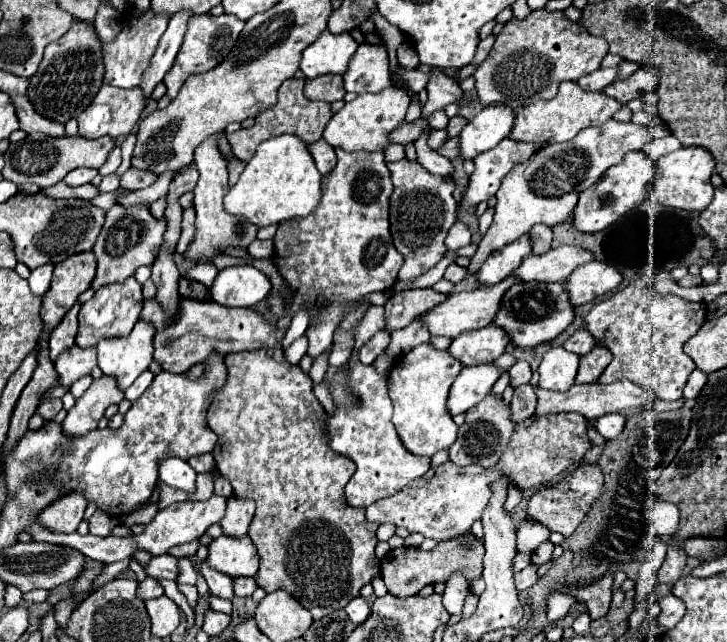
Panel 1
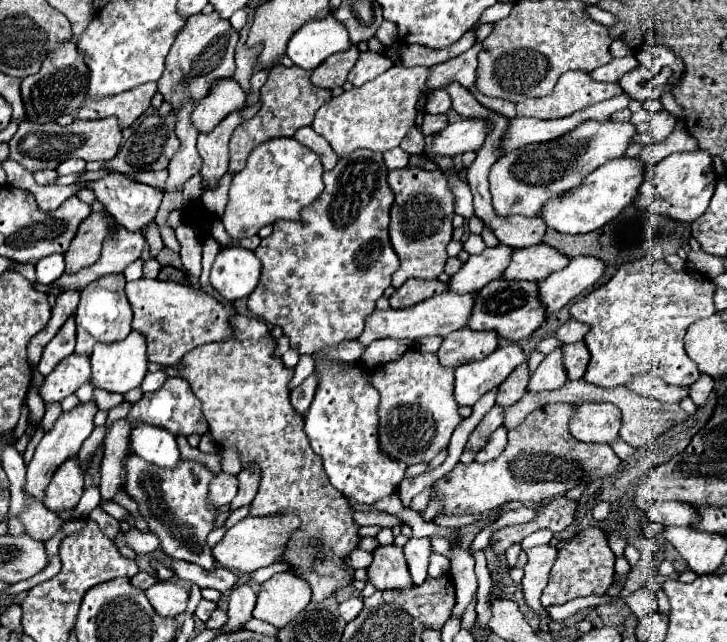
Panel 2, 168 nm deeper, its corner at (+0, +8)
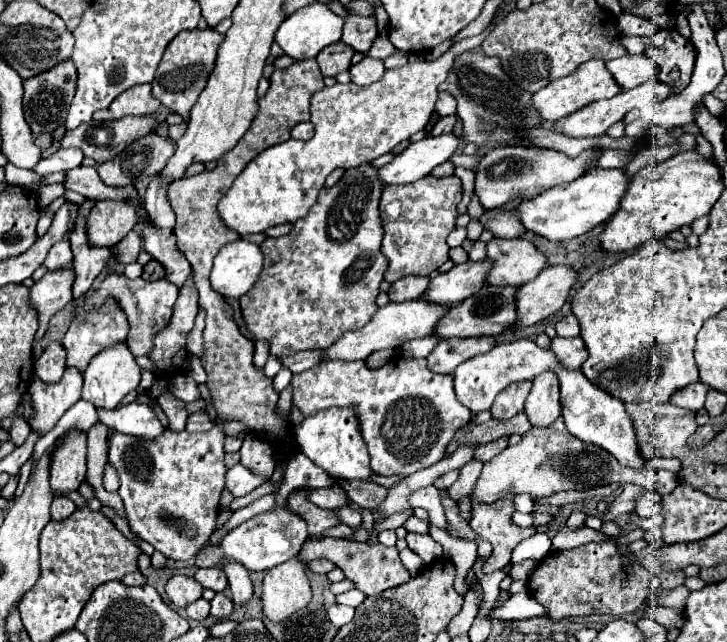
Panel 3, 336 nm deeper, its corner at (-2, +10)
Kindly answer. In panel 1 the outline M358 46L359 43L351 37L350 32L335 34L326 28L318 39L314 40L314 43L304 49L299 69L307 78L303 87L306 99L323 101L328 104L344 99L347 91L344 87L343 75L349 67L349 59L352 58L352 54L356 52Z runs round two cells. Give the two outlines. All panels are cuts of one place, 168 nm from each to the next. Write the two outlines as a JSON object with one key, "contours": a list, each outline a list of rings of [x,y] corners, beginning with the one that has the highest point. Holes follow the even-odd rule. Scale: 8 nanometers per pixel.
{"contours":[[[[326,28],[302,52],[299,69],[307,79],[326,74],[345,75],[349,59],[358,46],[359,43],[351,37],[350,32],[335,34]]],[[[338,74],[319,75],[315,79],[305,80],[303,92],[310,101],[323,101],[328,104],[343,100],[347,93],[343,75]]]]}

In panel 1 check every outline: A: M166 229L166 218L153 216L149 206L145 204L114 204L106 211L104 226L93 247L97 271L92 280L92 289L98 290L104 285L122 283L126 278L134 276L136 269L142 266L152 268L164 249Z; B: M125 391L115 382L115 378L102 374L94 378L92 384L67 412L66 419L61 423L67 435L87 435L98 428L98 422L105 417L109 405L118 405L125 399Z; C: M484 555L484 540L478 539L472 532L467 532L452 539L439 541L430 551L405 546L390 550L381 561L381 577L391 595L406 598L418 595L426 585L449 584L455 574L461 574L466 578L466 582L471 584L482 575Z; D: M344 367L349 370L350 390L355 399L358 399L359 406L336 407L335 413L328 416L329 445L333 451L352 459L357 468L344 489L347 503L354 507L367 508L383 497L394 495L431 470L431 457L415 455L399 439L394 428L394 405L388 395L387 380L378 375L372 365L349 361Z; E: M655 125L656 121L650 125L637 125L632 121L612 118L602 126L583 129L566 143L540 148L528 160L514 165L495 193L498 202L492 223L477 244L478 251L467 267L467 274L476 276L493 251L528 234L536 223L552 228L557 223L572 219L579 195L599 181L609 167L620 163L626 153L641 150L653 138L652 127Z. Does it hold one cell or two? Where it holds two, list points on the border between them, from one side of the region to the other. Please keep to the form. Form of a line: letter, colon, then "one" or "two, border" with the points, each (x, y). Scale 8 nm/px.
A: one
B: one
C: one
D: one
E: one

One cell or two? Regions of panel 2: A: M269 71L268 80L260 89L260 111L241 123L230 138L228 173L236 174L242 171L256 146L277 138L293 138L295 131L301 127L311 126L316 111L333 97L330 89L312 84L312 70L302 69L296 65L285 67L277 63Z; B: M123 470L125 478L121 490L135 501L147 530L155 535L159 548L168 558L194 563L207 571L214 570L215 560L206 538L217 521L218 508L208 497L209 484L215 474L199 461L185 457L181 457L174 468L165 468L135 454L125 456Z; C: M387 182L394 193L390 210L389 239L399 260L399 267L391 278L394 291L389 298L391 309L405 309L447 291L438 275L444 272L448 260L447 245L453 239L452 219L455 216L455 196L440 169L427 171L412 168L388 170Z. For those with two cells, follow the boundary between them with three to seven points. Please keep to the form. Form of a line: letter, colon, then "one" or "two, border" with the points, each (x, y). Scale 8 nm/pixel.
A: one
B: one
C: two, border (437, 278), (422, 279), (410, 277), (395, 289)

